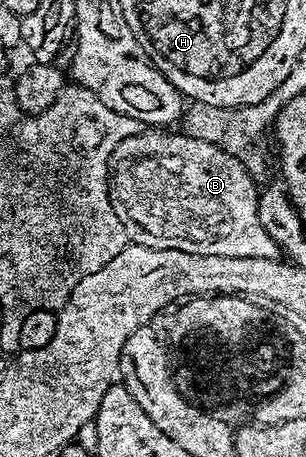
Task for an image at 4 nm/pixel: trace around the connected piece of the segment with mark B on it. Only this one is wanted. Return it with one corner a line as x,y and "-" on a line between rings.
143,130
118,143
108,164
108,193
114,206
114,214
125,226
126,234
131,243
150,246
151,248
169,248
182,250
186,254
218,254
222,258
270,258
277,259
278,249
274,238
262,230
262,222
258,222
258,184
251,173
244,168
242,161
223,151
218,145
211,144
202,137
192,137
185,134
171,136
168,130

